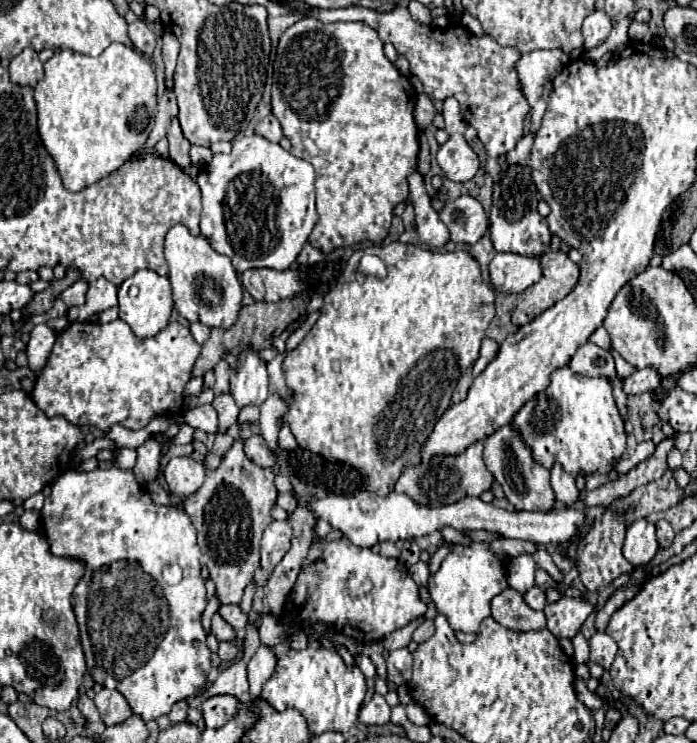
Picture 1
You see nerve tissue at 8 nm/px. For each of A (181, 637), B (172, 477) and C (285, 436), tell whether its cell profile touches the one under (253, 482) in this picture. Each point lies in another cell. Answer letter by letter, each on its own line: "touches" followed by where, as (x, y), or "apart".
A: touches (195, 537)
B: touches (200, 487)
C: apart

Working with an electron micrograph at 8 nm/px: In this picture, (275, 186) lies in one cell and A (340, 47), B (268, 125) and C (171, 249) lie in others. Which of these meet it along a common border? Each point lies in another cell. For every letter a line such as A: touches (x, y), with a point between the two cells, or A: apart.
A: touches (314, 188)
B: touches (266, 138)
C: touches (220, 252)

